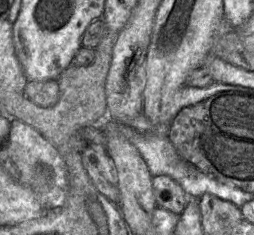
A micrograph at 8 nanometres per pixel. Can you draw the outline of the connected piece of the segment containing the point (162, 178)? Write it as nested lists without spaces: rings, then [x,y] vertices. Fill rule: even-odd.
[[[166,175],[153,176],[152,189],[157,207],[177,215],[183,212],[189,196],[172,178]]]

